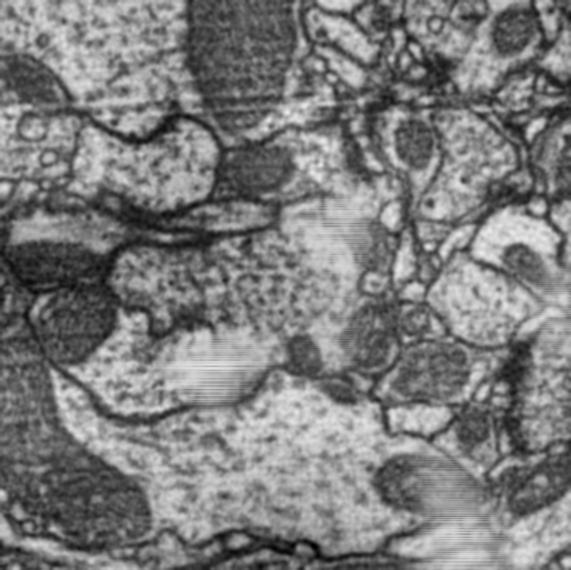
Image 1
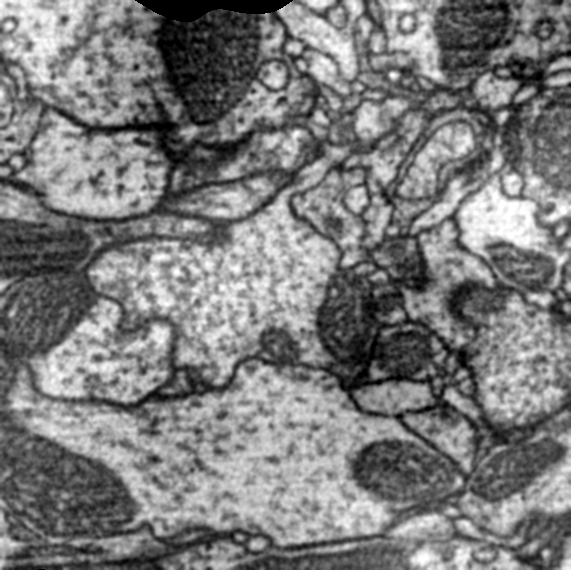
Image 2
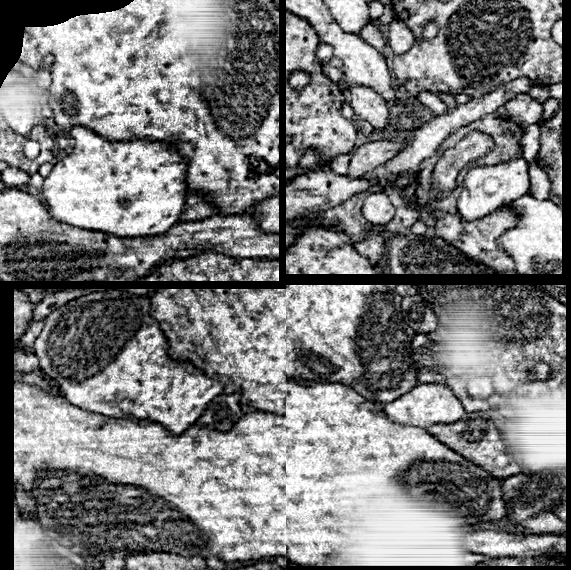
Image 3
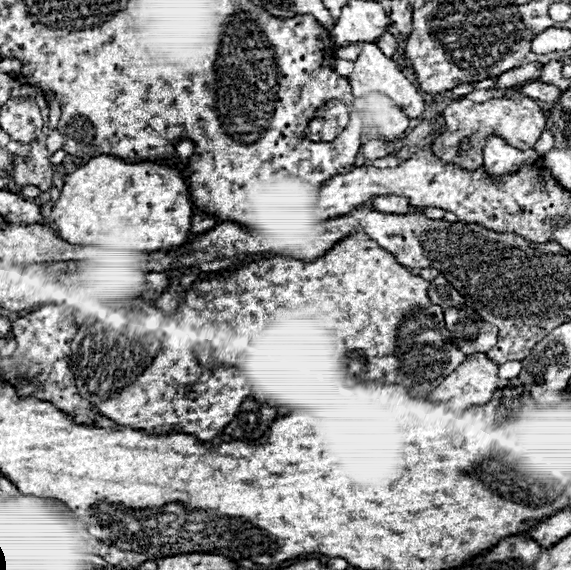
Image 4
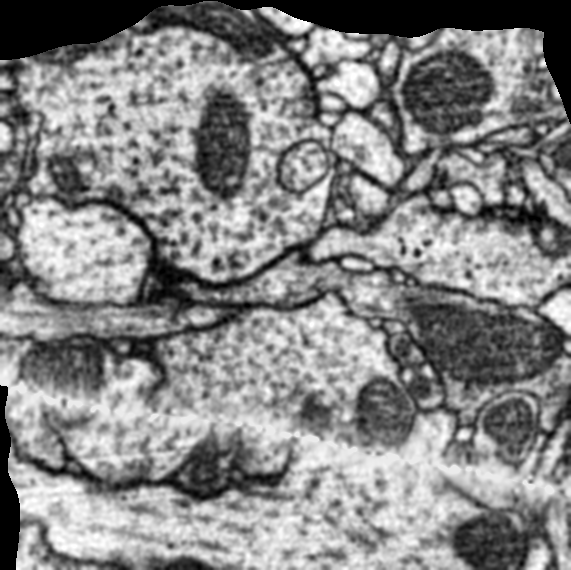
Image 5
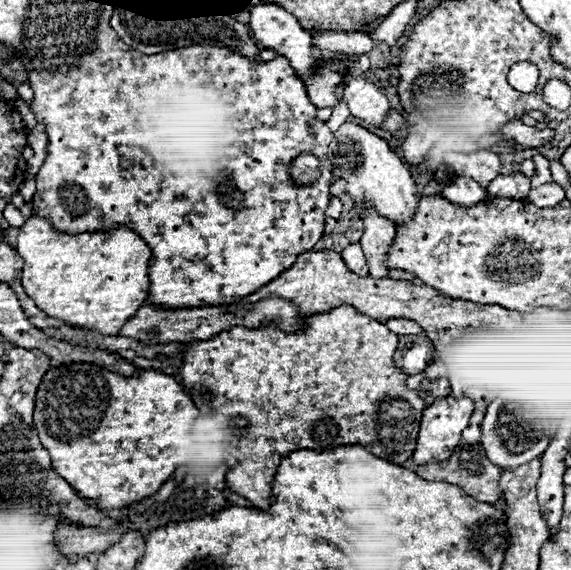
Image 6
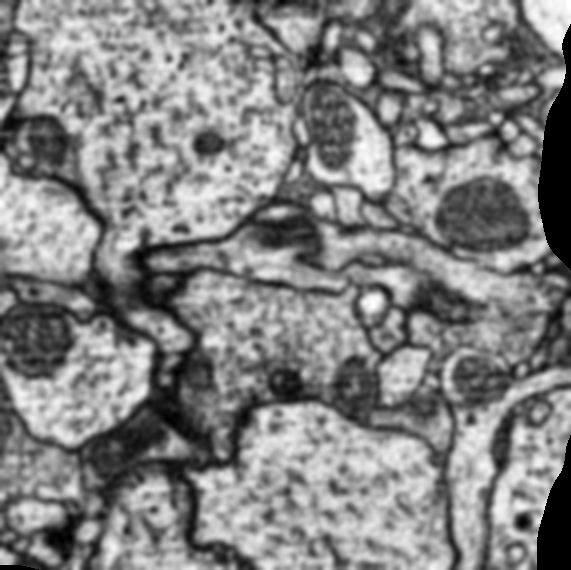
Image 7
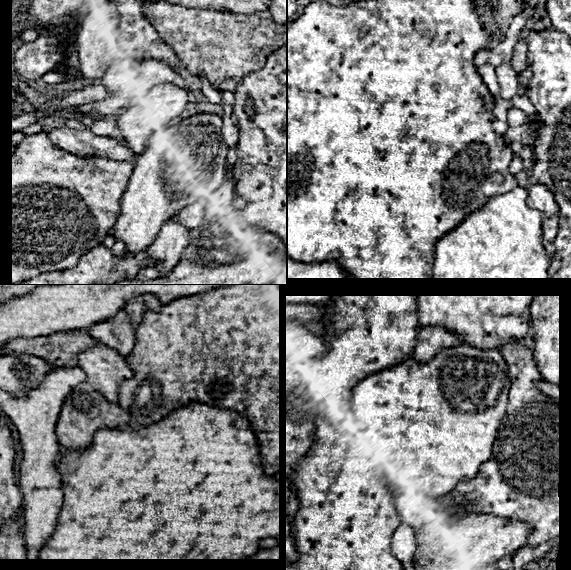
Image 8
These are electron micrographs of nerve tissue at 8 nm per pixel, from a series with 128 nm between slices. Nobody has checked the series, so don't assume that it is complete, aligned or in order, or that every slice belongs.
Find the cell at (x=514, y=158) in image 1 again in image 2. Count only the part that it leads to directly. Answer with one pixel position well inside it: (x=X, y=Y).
(x=454, y=141)

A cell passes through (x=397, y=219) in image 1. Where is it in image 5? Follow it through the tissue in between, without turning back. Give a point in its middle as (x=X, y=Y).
(x=356, y=265)

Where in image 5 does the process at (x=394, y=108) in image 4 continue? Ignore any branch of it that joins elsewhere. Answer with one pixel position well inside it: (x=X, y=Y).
(x=368, y=195)

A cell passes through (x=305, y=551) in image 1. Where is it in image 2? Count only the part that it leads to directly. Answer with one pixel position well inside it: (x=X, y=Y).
(x=256, y=544)

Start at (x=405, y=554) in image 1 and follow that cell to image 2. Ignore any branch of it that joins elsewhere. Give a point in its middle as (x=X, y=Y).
(x=425, y=526)

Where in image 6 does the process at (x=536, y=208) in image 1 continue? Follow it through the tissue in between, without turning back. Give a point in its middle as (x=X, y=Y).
(x=514, y=186)

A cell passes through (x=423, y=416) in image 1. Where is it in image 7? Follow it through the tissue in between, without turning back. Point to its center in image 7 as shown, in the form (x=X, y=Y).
(x=403, y=371)

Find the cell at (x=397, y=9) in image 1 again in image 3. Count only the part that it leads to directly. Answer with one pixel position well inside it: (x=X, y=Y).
(x=371, y=33)

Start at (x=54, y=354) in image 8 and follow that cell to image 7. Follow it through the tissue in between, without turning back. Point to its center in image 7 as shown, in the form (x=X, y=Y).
(x=507, y=314)

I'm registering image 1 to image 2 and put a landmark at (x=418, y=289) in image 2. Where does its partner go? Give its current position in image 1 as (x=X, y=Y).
(x=451, y=305)

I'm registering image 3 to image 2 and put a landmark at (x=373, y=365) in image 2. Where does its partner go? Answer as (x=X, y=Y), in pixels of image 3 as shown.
(x=400, y=376)

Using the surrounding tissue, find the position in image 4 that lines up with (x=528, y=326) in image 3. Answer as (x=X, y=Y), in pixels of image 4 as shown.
(x=554, y=296)

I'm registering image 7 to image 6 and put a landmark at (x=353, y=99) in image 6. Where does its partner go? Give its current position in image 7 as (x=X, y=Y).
(x=327, y=44)

